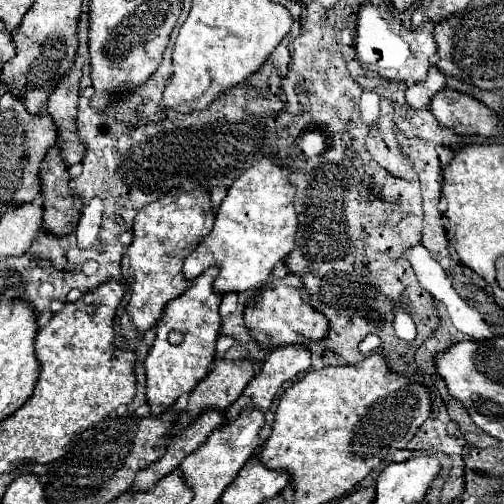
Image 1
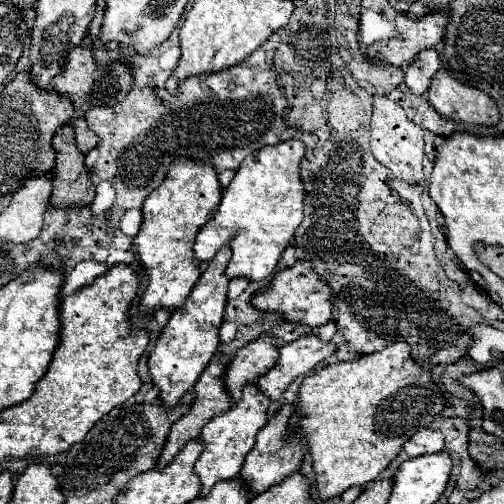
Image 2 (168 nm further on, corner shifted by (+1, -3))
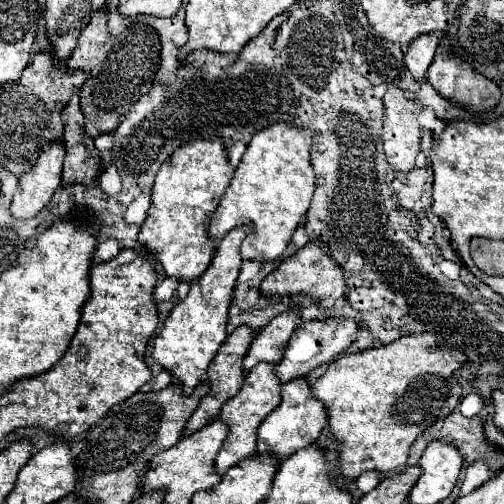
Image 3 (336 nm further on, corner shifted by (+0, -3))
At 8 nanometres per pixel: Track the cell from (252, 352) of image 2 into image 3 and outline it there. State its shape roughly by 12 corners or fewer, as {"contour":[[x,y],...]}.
{"contour":[[299,310],[275,316],[251,342],[247,374],[259,362],[277,364],[299,326]]}

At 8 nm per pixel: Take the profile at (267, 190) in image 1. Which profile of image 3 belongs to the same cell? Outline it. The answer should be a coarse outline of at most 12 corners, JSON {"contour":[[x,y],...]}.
{"contour":[[311,130],[257,132],[207,236],[275,262],[315,190]]}

